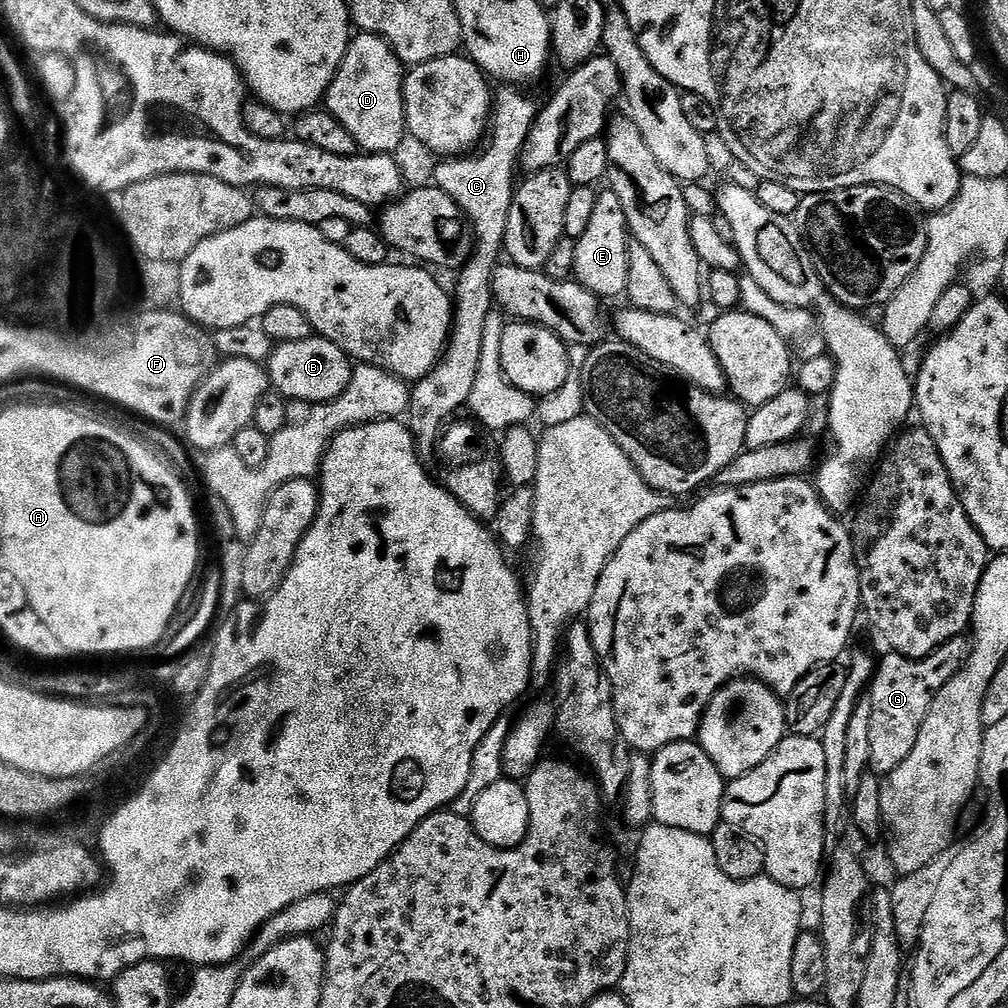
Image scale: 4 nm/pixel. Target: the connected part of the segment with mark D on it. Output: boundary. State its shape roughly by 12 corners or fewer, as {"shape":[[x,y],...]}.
{"shape":[[360,32],[326,108],[357,149],[406,140],[405,65]]}

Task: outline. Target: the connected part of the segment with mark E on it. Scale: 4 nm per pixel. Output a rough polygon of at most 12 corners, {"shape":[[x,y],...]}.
{"shape":[[601,191],[576,241],[576,283],[623,297],[630,274],[626,210]]}

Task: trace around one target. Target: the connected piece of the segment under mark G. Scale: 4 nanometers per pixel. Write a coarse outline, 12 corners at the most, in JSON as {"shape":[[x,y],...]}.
{"shape":[[970,644],[921,660],[889,651],[870,685],[868,767],[884,778],[918,738]]}

